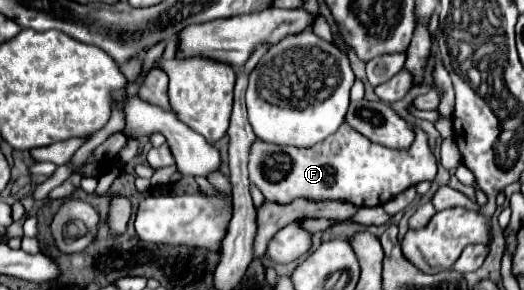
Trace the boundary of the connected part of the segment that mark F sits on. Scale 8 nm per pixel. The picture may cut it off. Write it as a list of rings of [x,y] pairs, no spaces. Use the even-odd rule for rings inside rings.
[[[343,123],[337,133],[309,149],[255,141],[249,155],[251,183],[267,201],[277,203],[291,203],[295,197],[305,197],[339,199],[353,203],[355,207],[375,207],[385,205],[389,199],[421,181],[433,181],[435,175],[437,161],[429,149],[427,135],[421,129],[415,129],[413,145],[403,151],[377,145]]]

